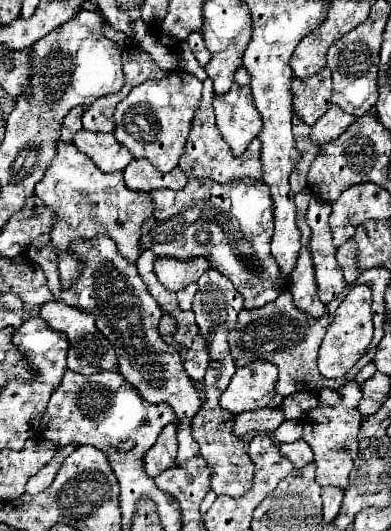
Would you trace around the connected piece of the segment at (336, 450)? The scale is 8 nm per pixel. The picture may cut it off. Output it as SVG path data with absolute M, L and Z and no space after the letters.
M347 382L339 388L339 394L343 396L343 402L337 406L317 406L303 418L303 440L311 446L315 454L317 474L315 480L319 486L335 486L345 490L349 486L349 472L353 470L353 462L357 458L357 432L361 426L361 412L359 412L359 400L363 398L363 392L357 382Z

